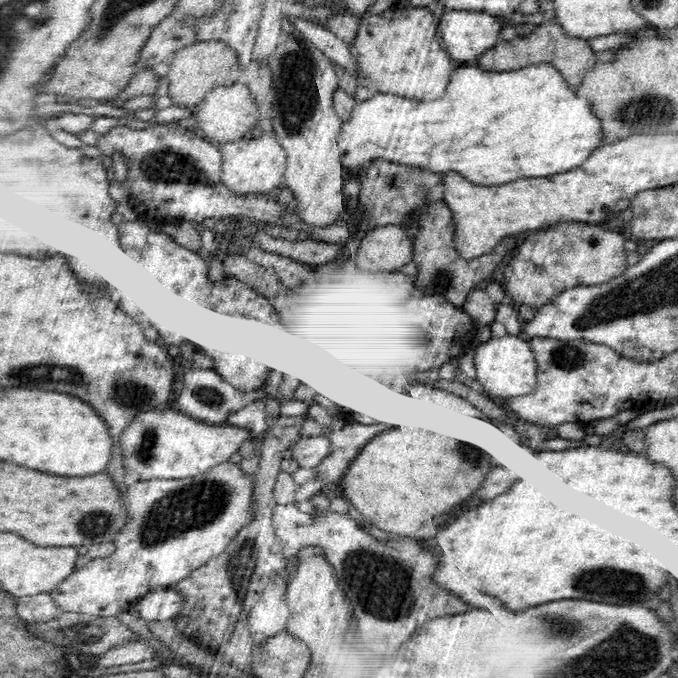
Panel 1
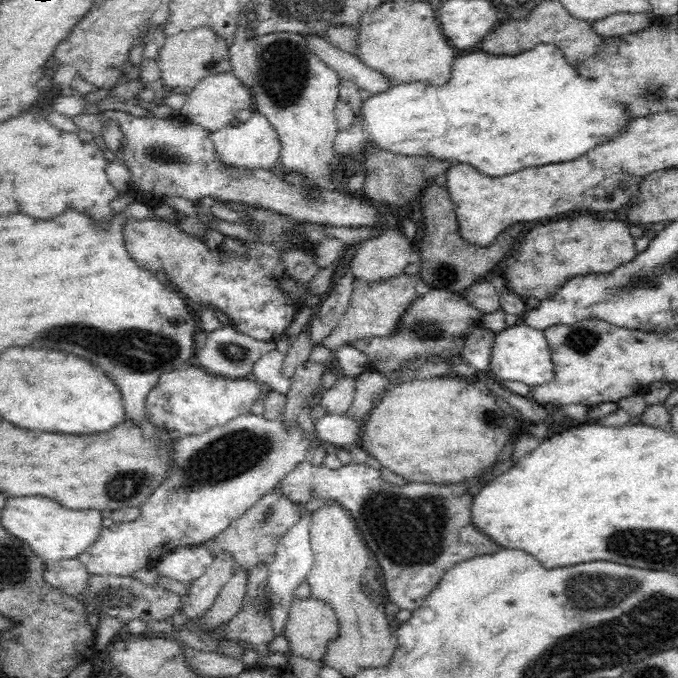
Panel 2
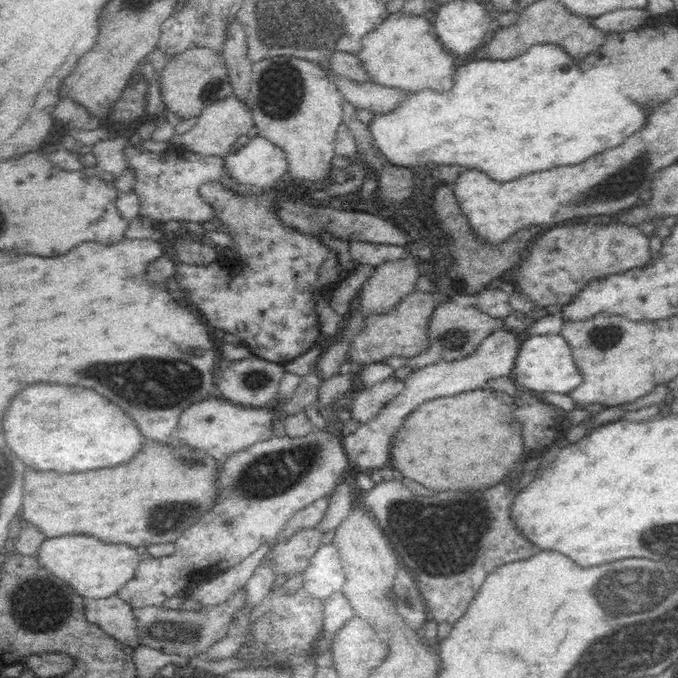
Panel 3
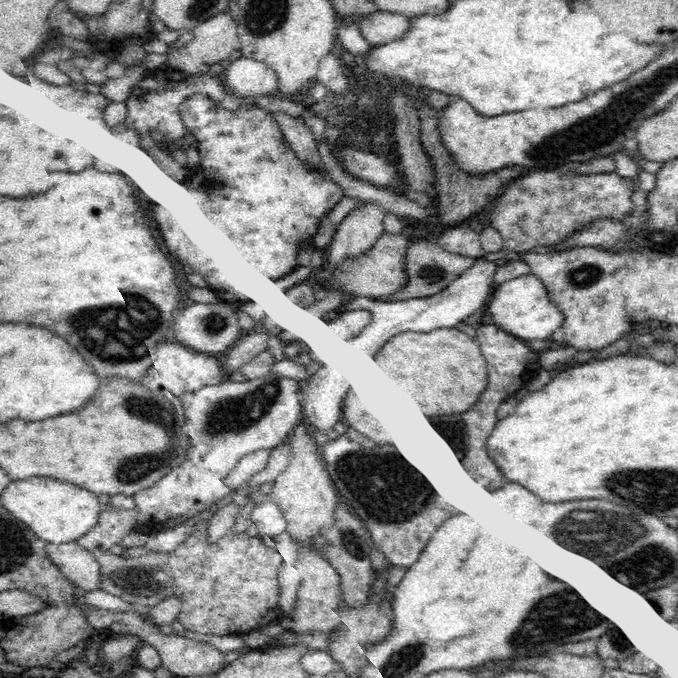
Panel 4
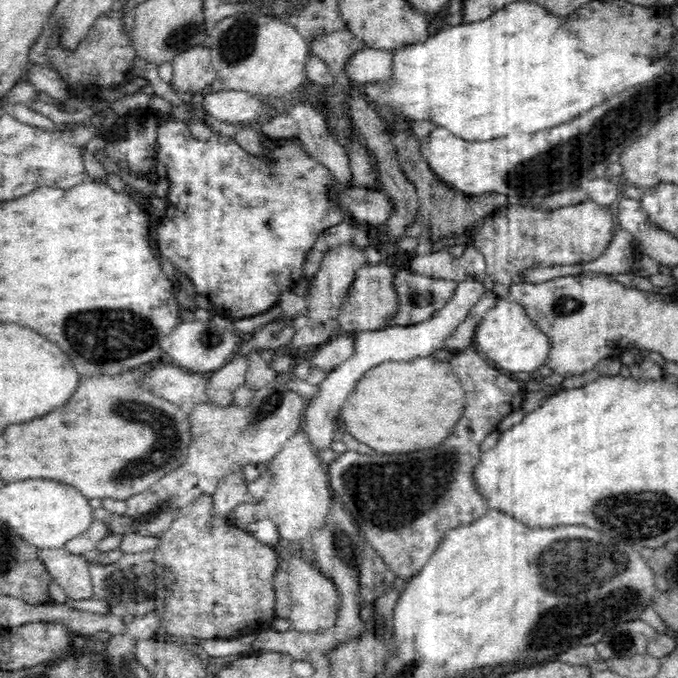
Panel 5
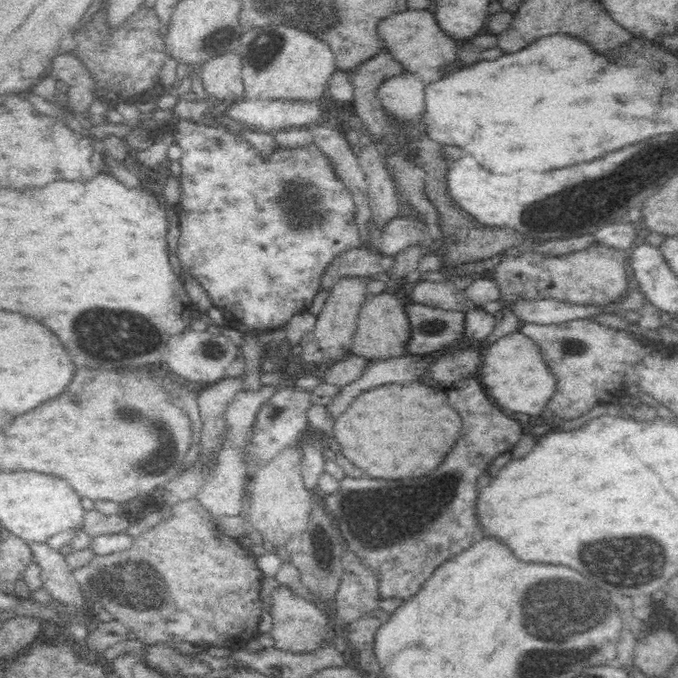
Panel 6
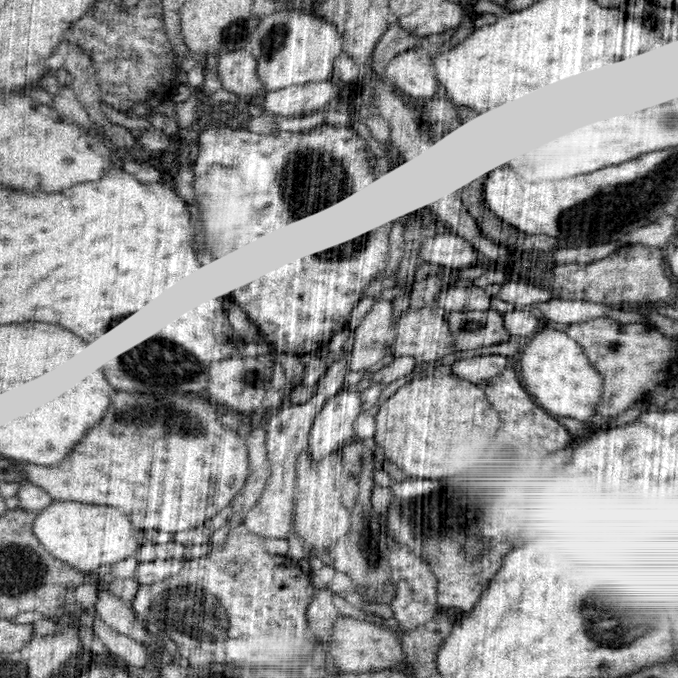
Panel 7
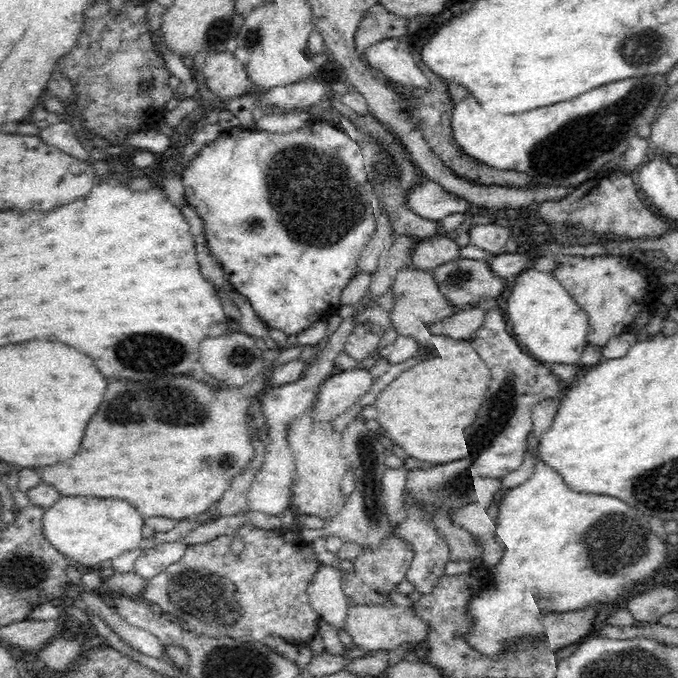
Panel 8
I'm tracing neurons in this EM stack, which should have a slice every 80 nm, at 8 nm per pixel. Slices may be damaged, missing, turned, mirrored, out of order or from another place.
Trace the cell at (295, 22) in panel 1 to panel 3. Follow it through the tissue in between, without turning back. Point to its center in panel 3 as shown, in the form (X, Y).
(380, 100)

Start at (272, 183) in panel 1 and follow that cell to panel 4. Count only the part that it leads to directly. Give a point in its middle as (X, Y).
(245, 80)

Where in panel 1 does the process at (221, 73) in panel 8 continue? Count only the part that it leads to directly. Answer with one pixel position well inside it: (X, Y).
(228, 114)

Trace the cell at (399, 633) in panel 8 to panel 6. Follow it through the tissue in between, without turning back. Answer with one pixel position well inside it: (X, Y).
(298, 626)

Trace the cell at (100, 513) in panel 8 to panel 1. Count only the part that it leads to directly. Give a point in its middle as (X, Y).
(23, 570)

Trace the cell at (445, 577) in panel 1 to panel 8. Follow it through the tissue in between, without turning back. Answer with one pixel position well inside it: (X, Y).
(667, 429)

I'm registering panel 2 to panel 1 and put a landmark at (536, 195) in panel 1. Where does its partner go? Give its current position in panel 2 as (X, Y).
(538, 185)

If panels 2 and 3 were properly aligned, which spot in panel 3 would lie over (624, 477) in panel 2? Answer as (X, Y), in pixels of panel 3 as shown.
(650, 475)

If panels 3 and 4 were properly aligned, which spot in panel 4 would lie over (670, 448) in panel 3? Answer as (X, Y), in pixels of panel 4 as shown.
(633, 398)

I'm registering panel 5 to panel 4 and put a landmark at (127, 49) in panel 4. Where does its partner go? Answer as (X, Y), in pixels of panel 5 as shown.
(100, 86)

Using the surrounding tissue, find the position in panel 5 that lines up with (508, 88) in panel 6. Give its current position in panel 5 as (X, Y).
(482, 52)

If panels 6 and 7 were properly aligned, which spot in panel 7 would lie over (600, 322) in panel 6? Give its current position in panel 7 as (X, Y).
(637, 321)

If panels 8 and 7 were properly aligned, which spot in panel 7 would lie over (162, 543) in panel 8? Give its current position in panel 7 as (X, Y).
(159, 554)

